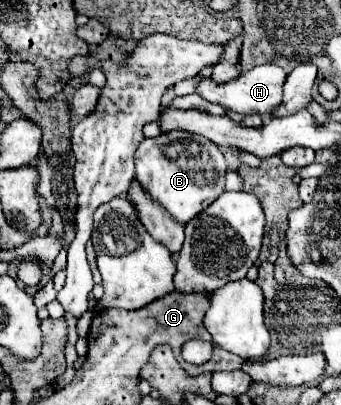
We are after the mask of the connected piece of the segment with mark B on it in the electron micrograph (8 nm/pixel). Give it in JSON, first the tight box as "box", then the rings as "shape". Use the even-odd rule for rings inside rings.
{"box":[136,131,228,223],"shape":[[[180,131],[144,139],[136,149],[136,179],[180,223],[188,223],[224,193],[226,171],[228,165],[218,145]]]}

